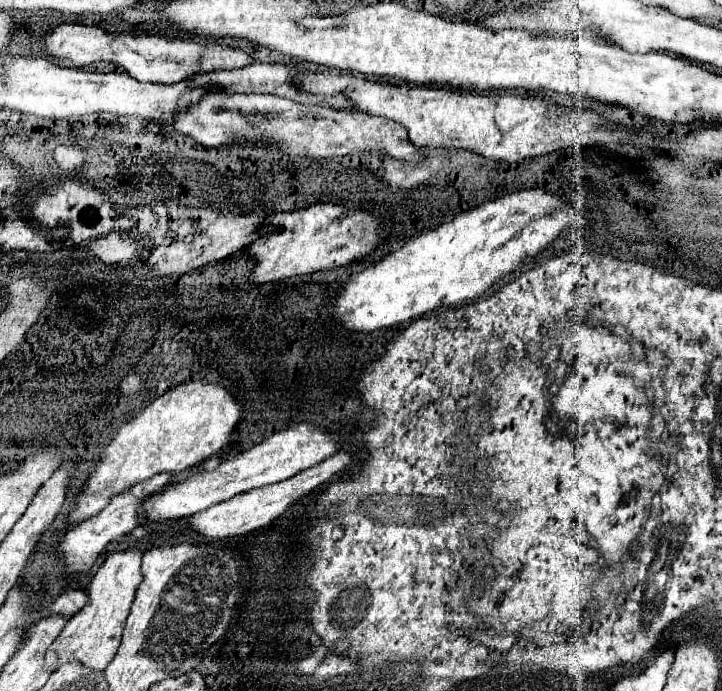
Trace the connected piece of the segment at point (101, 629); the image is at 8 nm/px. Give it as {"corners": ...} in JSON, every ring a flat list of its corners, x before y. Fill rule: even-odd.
{"corners":[[128,548,122,552,110,552,104,564,94,574,92,582,88,584,88,606,84,606,76,616,68,620,56,642,50,646,48,664,58,662,54,668,62,666,64,662,78,660,92,670,104,670,110,658,116,654,120,646,120,636,124,630,126,616,134,602,134,594,142,582,142,550]]}

